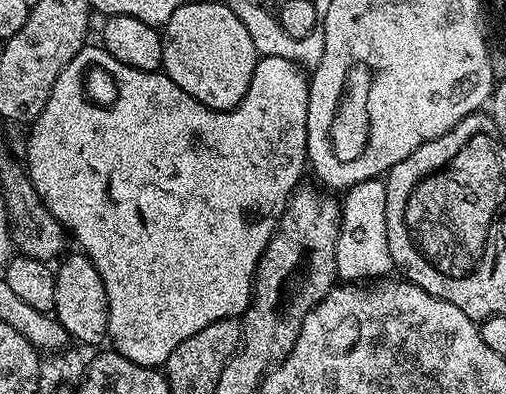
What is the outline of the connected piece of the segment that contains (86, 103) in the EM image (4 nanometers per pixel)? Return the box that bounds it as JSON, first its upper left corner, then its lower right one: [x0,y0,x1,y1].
[24,46,309,369]

